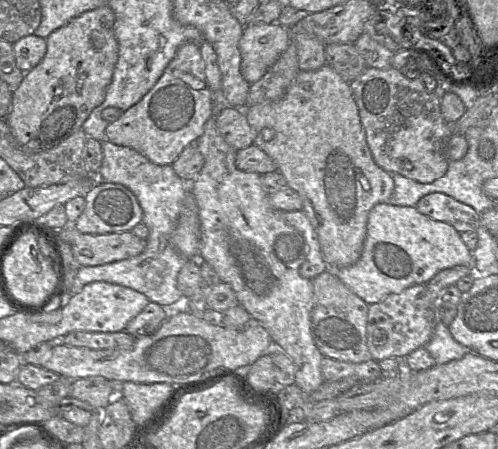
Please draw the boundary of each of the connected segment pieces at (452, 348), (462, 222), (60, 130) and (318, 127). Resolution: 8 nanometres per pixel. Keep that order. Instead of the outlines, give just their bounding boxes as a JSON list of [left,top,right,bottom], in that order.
[[424,322,470,365],[415,193,480,233],[5,5,118,153],[243,64,394,269]]

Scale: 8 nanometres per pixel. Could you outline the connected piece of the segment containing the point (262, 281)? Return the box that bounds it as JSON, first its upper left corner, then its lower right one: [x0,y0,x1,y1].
[188,96,324,394]

